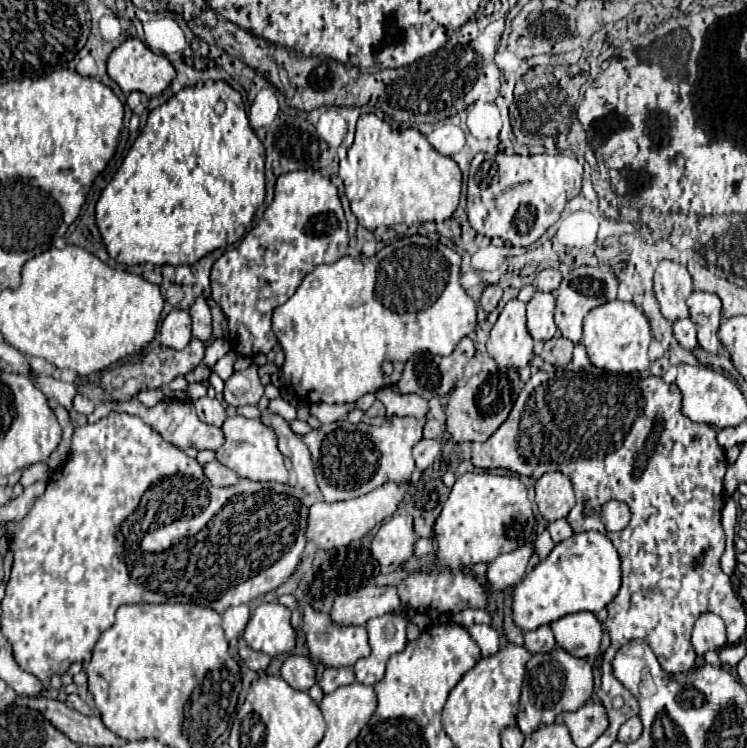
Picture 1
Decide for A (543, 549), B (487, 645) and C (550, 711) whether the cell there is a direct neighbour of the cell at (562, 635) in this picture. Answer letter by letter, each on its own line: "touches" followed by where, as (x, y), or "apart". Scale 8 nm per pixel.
A: apart
B: apart
C: touches (570, 653)

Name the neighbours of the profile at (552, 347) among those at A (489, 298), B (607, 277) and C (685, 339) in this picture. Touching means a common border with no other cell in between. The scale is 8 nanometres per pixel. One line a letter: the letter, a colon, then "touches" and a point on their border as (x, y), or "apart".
A: apart
B: touches (567, 338)
C: apart

